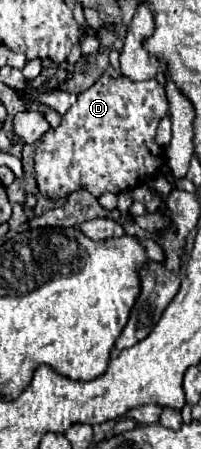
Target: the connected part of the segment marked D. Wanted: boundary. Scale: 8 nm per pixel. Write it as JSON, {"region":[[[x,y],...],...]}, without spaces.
{"region":[[[105,74],[99,82],[95,82],[91,88],[77,96],[77,102],[63,116],[61,126],[51,128],[41,138],[41,144],[35,152],[35,178],[39,190],[49,198],[67,198],[71,192],[83,186],[99,198],[105,192],[119,194],[123,190],[145,184],[165,164],[165,152],[155,142],[157,124],[165,116],[167,98],[163,86],[157,80],[131,82],[129,78],[111,78]]]}

